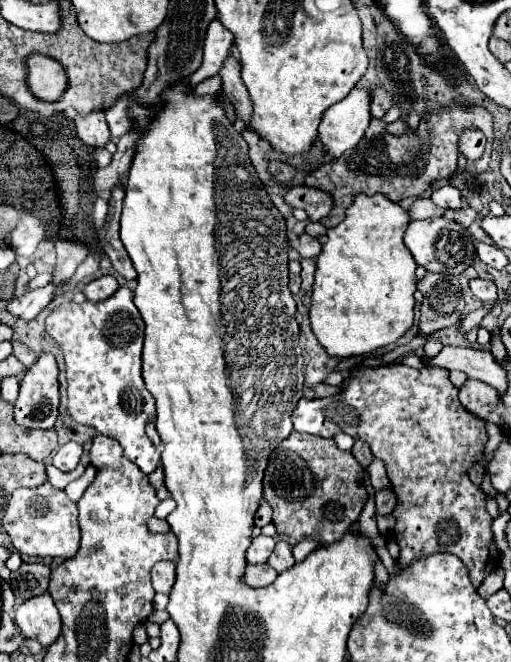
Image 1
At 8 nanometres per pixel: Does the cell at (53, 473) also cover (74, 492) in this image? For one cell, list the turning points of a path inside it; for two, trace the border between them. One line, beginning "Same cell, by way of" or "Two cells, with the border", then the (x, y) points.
Two cells, with the border (65, 490), (65, 487), (67, 487), (69, 483), (75, 481), (75, 479), (78, 479), (85, 472), (86, 468)

